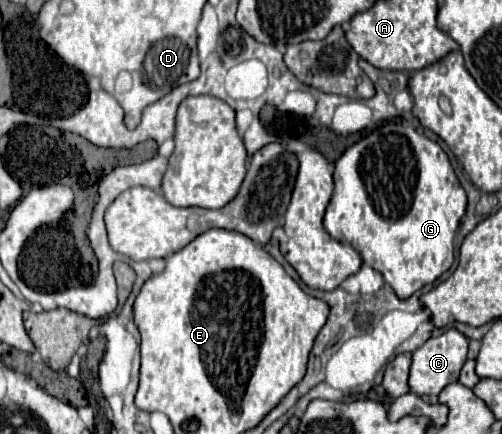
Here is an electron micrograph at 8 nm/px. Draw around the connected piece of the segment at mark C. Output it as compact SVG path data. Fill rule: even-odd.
M449 328L439 336L429 338L421 348L413 352L413 364L411 364L411 376L409 386L415 394L439 394L447 384L459 380L459 372L467 360L467 348L469 340L463 336L457 328Z

